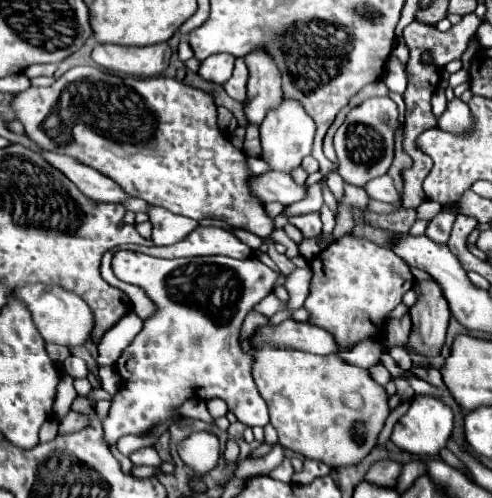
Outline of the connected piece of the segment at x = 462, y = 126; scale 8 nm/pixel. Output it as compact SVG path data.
M460 99L450 101L442 117L438 119L438 127L454 135L468 135L472 131L472 123L474 119L470 115L470 107Z

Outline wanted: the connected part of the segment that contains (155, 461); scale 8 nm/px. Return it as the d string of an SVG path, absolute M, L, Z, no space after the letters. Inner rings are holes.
M153 447L140 449L132 453L129 458L135 466L159 467L163 463L156 449Z

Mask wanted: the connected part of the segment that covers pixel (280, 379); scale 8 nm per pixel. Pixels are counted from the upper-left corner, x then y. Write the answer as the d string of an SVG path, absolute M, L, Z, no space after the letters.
M262 347L254 351L254 381L260 395L270 407L270 423L280 435L280 445L302 453L308 459L322 461L330 467L356 465L362 461L378 441L378 433L390 413L388 395L384 387L372 381L366 369L348 365L338 355L314 355L294 349L272 349Z

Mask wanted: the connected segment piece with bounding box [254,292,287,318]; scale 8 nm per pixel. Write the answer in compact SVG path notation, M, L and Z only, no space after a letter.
M273 292L262 299L254 309L268 318L272 318L277 312L285 311L286 304L281 302Z

